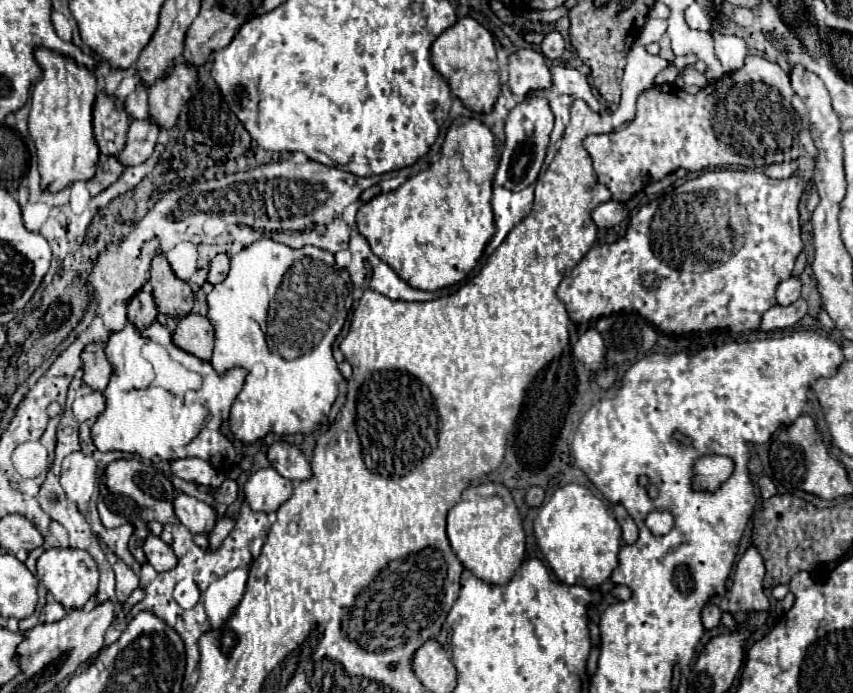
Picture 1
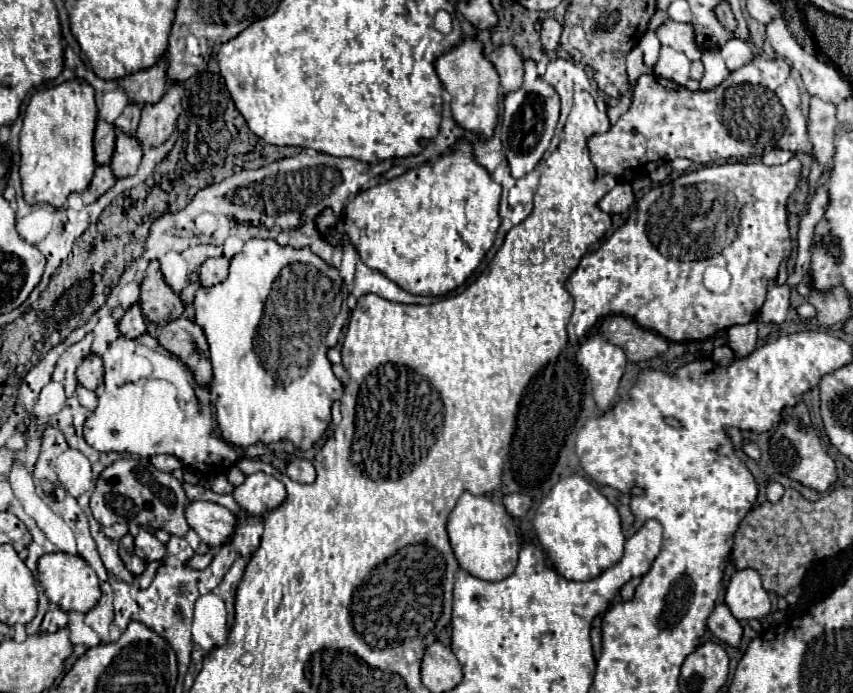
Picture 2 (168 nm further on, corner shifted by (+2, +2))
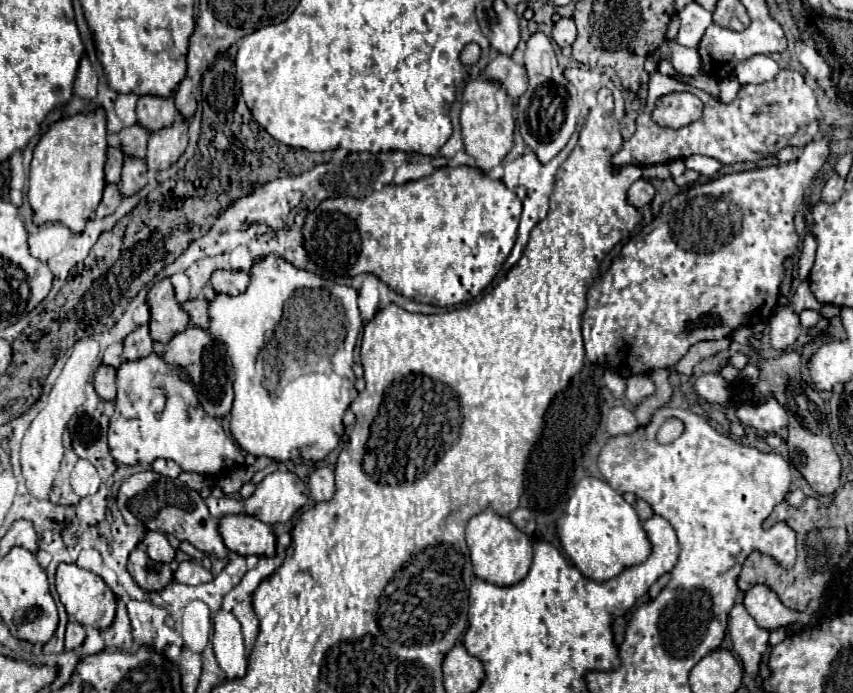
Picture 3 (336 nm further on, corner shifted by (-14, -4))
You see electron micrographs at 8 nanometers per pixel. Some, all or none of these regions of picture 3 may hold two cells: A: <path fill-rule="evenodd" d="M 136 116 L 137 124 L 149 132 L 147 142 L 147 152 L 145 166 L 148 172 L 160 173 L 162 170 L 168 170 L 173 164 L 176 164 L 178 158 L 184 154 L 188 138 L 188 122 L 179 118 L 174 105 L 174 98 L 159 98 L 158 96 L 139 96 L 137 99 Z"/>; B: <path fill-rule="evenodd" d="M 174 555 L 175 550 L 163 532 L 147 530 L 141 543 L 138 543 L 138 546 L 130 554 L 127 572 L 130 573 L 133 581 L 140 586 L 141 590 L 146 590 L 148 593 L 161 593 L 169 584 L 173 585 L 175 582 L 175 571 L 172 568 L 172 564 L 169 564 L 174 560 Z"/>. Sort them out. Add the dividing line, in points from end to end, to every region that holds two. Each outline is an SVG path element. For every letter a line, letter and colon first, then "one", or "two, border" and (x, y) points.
A: two, border (178, 117), (169, 126), (149, 133)
B: two, border (141, 542), (145, 547), (145, 552), (152, 559), (168, 563)

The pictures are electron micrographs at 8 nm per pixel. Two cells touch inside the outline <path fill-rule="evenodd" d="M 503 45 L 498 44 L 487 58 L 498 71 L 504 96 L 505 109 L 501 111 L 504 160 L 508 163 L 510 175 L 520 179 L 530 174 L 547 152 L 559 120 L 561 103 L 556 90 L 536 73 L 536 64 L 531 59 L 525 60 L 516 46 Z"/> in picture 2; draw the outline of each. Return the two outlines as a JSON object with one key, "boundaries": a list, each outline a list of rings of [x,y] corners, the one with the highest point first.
{"boundaries":[[[[498,44],[496,49],[487,56],[494,64],[500,76],[502,94],[520,89],[524,78],[524,62],[519,48],[514,45]]],[[[531,60],[524,62],[524,78],[520,89],[503,94],[505,109],[502,118],[502,148],[510,175],[516,179],[524,178],[534,170],[547,152],[552,140],[560,114],[560,97],[556,90],[541,79],[536,73],[536,64]]]]}

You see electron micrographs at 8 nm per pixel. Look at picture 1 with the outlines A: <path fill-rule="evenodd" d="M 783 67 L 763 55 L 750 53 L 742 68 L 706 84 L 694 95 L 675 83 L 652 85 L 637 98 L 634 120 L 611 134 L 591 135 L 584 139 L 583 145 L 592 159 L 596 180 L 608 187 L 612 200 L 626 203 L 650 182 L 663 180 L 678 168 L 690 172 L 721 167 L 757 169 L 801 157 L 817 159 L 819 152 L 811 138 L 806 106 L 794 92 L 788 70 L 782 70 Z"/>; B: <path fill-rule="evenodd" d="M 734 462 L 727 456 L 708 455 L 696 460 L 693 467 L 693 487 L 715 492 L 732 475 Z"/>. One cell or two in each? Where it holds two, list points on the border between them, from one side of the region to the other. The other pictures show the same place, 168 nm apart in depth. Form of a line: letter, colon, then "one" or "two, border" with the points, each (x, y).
A: one
B: one

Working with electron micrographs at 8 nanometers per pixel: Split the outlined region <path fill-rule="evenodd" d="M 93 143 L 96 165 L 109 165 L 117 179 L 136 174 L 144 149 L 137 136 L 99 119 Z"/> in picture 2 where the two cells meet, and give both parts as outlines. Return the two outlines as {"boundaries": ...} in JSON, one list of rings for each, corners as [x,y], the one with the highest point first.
{"boundaries":[[[[97,120],[94,136],[94,152],[96,165],[110,165],[117,139],[117,127],[106,120]]],[[[117,129],[116,136],[114,155],[109,166],[116,178],[120,179],[136,174],[143,158],[144,147],[137,136],[127,134],[120,129]]]]}

